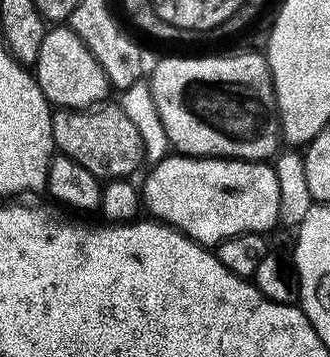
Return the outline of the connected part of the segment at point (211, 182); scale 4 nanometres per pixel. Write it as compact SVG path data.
M170 155L162 161L156 162L153 169L145 177L143 184L143 205L148 216L154 221L161 221L164 225L170 225L172 229L178 229L180 233L186 233L192 241L198 241L203 246L215 247L223 239L240 233L265 233L272 230L279 222L279 182L275 180L275 171L272 164L263 161L234 161L227 157L186 157L184 155Z

